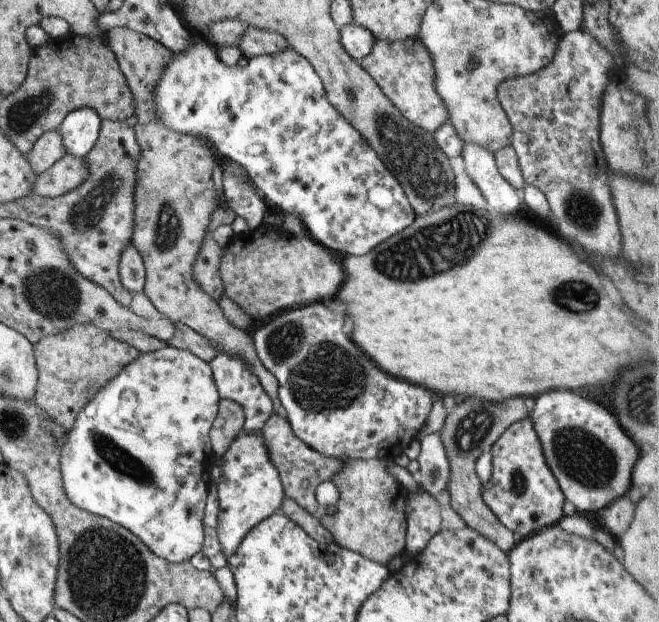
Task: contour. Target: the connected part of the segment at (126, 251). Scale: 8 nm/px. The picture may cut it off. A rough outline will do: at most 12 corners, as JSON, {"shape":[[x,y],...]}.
{"shape":[[131,244],[122,246],[118,260],[121,284],[142,292],[142,258]]}

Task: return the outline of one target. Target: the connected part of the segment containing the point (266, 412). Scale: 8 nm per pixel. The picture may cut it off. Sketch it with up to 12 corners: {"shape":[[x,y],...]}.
{"shape":[[217,353],[208,362],[220,398],[241,406],[241,431],[261,432],[272,402],[248,364]]}

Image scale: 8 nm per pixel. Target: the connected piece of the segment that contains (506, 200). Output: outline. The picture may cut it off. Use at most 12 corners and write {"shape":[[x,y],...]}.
{"shape":[[475,143],[460,152],[465,172],[495,214],[519,216],[521,192]]}

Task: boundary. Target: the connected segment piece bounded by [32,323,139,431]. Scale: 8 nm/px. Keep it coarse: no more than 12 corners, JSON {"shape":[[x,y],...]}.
{"shape":[[94,324],[32,344],[32,401],[68,431],[138,350]]}

